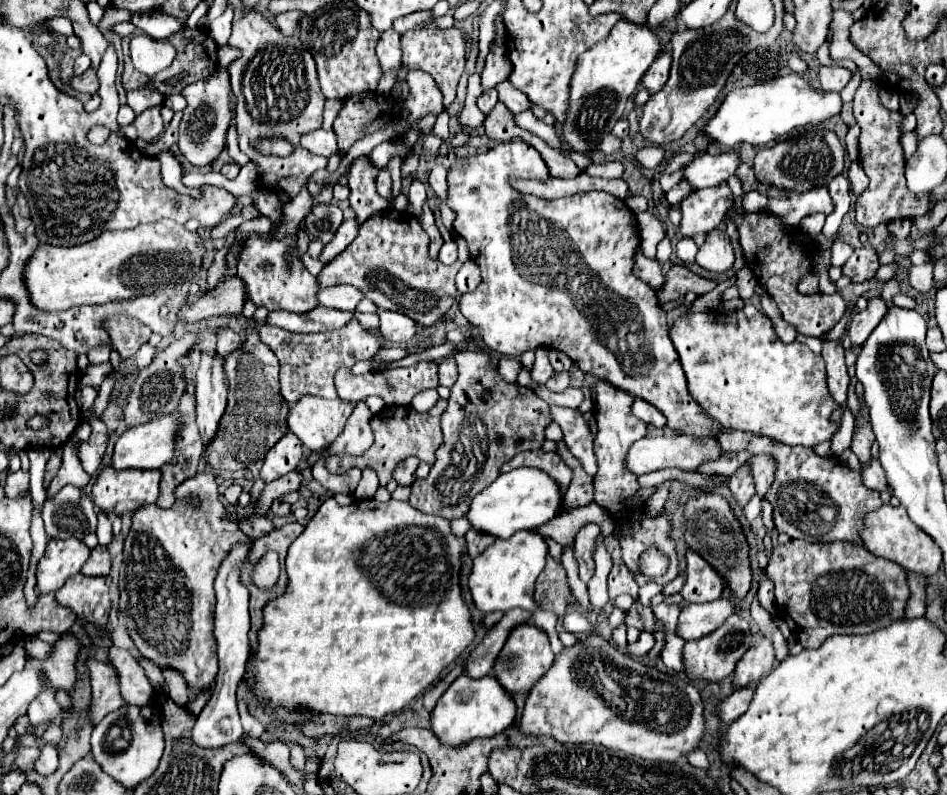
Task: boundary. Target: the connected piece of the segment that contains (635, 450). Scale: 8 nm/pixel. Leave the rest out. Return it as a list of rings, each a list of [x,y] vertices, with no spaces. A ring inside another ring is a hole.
[[[678,435],[678,437],[670,437],[670,439],[668,437],[644,437],[630,447],[628,457],[626,457],[626,465],[636,475],[644,475],[650,471],[666,469],[666,467],[676,467],[676,469],[684,469],[684,471],[698,471],[698,467],[702,463],[716,461],[722,457],[722,453],[724,453],[722,447],[712,437],[704,437],[704,439],[698,439],[692,435]]]

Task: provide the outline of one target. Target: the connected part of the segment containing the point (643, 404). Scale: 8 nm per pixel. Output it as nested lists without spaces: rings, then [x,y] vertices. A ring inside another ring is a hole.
[[[634,399],[634,403],[632,403],[632,413],[638,417],[638,419],[642,419],[642,421],[646,421],[648,425],[654,425],[654,427],[664,427],[666,425],[666,417],[654,407],[654,405],[650,405],[648,401],[642,401],[642,399]]]

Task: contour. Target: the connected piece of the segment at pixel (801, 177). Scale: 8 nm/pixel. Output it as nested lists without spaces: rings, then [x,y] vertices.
[[[824,127],[808,129],[796,137],[788,137],[786,141],[776,143],[774,147],[760,149],[754,159],[754,173],[762,183],[796,191],[830,183],[830,179],[840,175],[842,169],[844,169],[844,147],[840,145],[836,133]]]

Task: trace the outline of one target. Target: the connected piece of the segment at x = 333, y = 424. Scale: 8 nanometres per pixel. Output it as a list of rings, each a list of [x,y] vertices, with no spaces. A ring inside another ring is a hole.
[[[306,395],[306,399],[300,399],[290,407],[288,429],[310,451],[318,451],[330,445],[344,431],[354,407],[356,403],[352,401]]]

